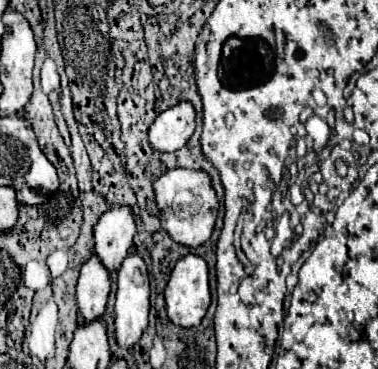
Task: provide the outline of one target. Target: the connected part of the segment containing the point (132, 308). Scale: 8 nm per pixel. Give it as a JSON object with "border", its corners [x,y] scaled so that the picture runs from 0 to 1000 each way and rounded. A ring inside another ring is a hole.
{"border":[[[341,683],[310,743],[310,818],[304,818],[304,911],[331,943],[347,943],[389,889],[394,856],[394,743],[389,715],[362,683]]]}

